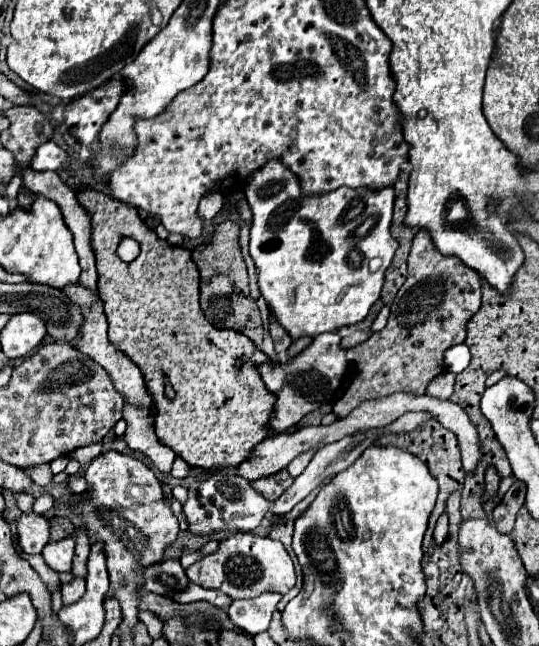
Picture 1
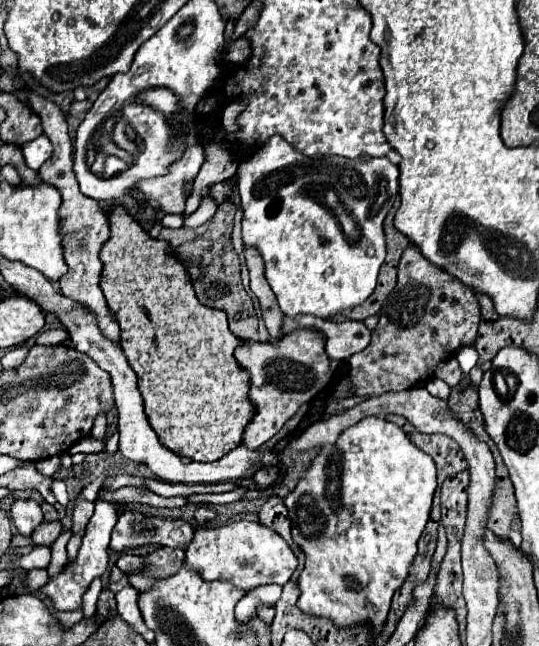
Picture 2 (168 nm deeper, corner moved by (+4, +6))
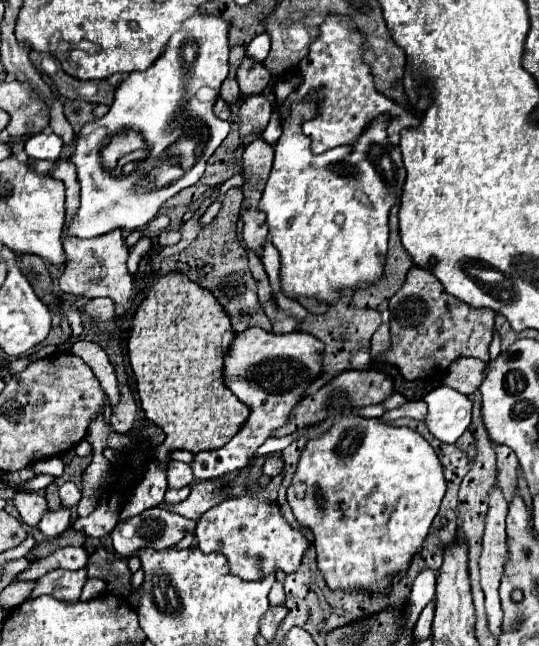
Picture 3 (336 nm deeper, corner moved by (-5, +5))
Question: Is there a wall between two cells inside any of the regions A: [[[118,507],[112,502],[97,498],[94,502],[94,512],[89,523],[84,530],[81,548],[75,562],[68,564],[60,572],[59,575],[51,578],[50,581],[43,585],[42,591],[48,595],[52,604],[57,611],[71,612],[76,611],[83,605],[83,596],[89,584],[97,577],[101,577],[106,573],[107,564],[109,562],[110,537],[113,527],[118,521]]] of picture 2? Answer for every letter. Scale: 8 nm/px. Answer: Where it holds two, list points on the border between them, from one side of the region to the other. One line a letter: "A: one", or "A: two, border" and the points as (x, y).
A: one

